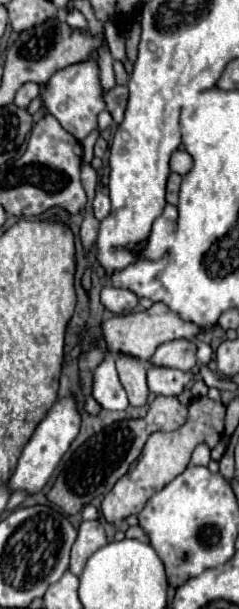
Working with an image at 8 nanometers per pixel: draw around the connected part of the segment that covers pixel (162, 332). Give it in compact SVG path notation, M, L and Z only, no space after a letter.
M155 303L151 309L141 311L141 313L129 313L129 315L119 315L119 317L111 317L107 321L101 323L101 333L99 337L105 339L107 351L111 355L117 353L125 353L131 355L143 363L149 361L149 357L155 353L155 349L161 343L179 339L179 331L193 331L193 323L187 323L183 319L177 317L177 313L173 313L169 307L165 307L163 303Z

